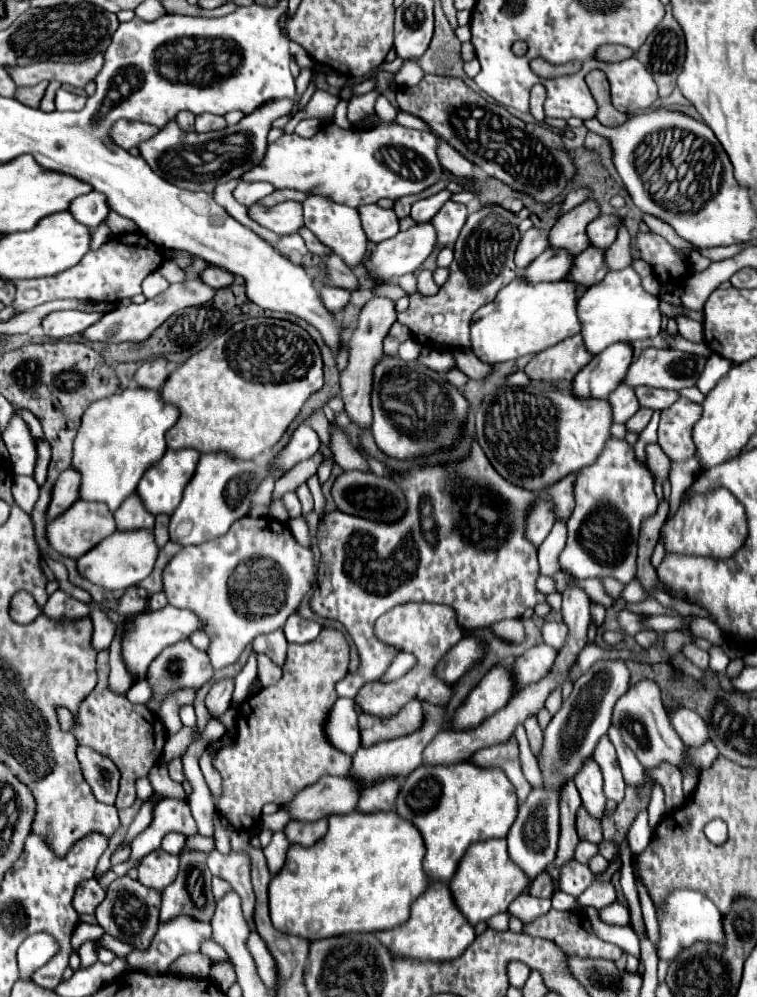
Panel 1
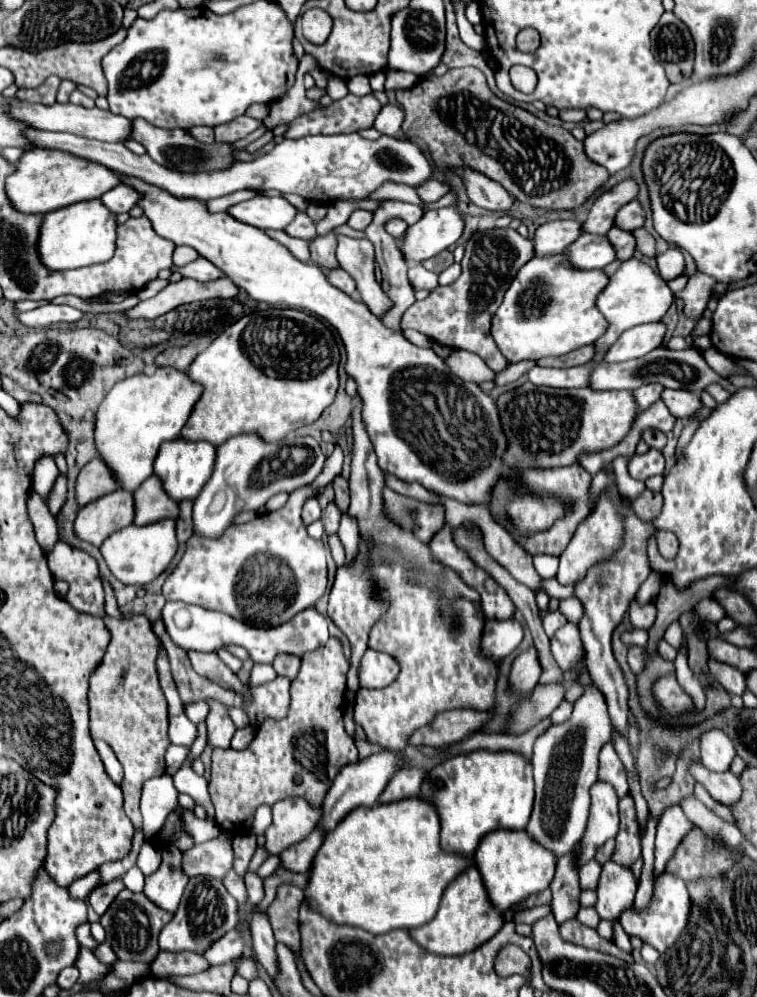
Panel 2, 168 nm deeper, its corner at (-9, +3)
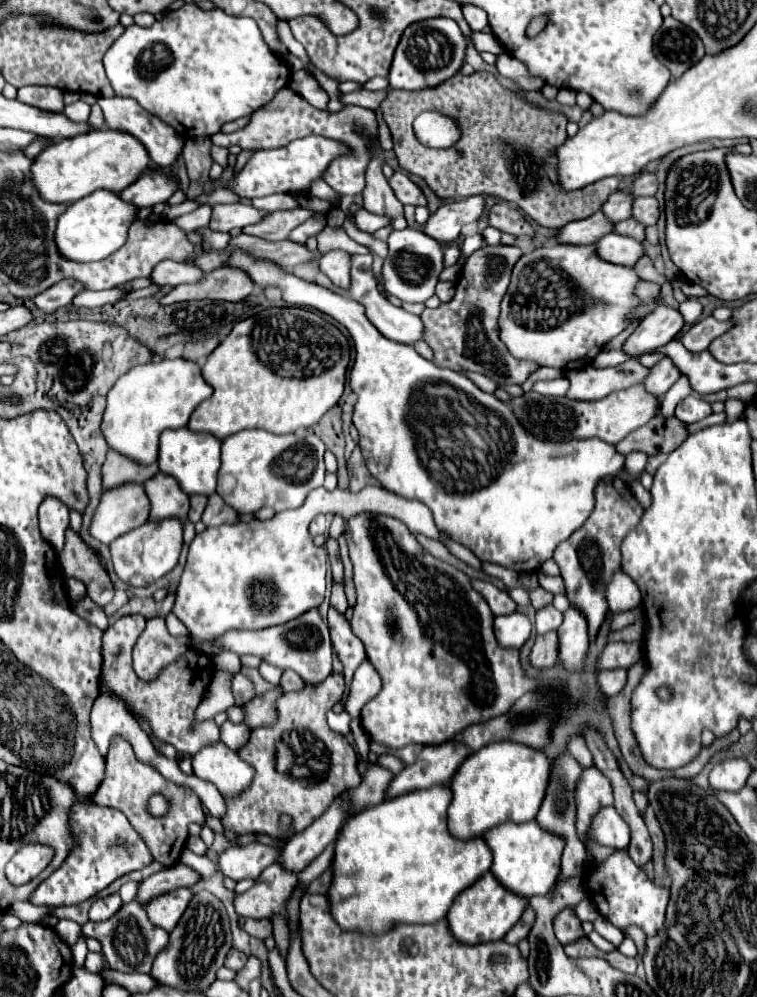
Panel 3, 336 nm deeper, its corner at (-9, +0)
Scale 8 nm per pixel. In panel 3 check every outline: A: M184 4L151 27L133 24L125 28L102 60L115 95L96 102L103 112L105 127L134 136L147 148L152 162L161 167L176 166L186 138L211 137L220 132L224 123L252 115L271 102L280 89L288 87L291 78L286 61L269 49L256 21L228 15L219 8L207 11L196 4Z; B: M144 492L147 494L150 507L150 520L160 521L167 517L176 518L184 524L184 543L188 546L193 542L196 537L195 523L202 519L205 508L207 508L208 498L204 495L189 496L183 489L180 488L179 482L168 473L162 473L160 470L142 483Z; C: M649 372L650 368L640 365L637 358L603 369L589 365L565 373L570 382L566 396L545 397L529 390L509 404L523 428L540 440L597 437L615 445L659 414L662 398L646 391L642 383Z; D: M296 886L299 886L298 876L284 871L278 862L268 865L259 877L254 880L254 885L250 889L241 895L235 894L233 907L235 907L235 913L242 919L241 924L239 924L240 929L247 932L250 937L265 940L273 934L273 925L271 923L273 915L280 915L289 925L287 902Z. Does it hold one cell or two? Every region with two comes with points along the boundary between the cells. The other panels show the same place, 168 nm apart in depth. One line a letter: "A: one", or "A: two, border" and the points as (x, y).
A: two, border (115, 95), (128, 96), (136, 100), (148, 112), (168, 124), (185, 138)
B: two, border (190, 496), (186, 518), (194, 524)
C: two, border (641, 382), (639, 381), (625, 388), (614, 390), (597, 400), (572, 400), (566, 397)
D: two, border (242, 920), (245, 917), (260, 917), (270, 920)

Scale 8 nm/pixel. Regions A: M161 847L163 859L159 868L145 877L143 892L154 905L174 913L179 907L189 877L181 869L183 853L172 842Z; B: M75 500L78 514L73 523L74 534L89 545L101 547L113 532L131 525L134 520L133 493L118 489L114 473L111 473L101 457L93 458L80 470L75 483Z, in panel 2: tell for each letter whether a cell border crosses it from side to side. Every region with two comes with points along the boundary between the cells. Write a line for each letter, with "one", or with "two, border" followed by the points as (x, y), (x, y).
A: one
B: two, border (118, 489), (105, 493), (78, 509)

